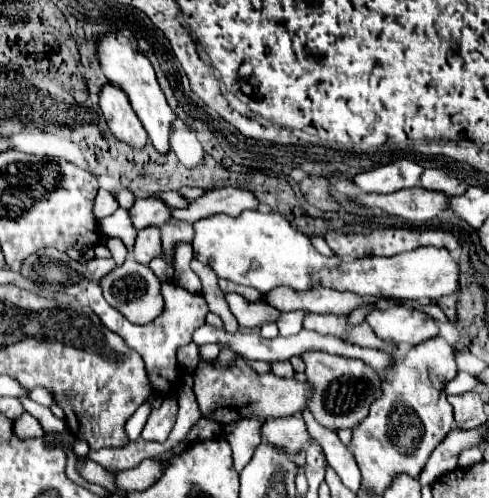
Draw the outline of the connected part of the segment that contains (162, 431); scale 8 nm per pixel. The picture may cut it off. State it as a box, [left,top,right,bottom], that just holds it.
[141,397,177,441]

